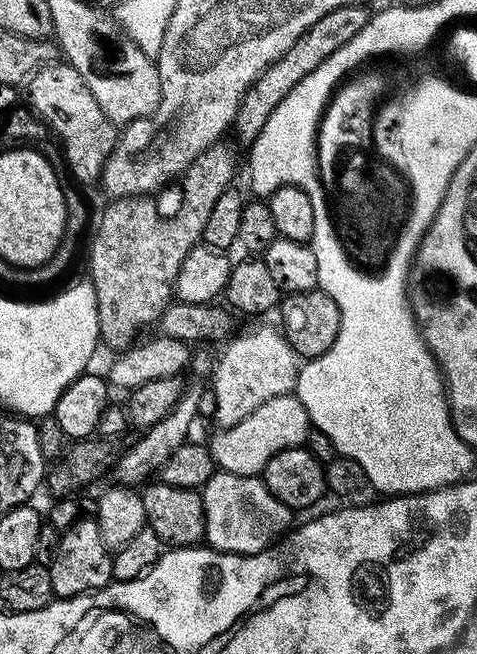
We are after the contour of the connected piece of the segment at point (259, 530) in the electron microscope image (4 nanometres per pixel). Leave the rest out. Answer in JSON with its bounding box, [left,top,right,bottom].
[203,470,293,556]

